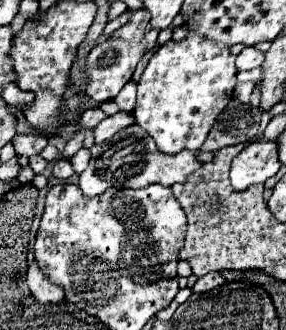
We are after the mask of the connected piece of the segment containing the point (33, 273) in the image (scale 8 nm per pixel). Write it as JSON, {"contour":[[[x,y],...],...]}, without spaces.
{"contour":[[[31,264],[27,268],[27,286],[39,304],[55,304],[63,300],[63,288],[57,284],[51,284],[39,270],[37,264]]]}

